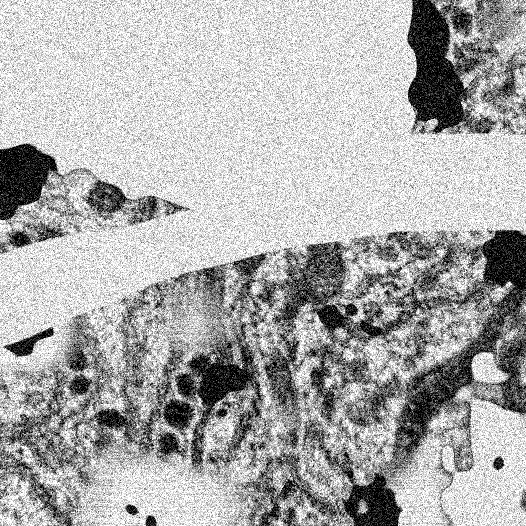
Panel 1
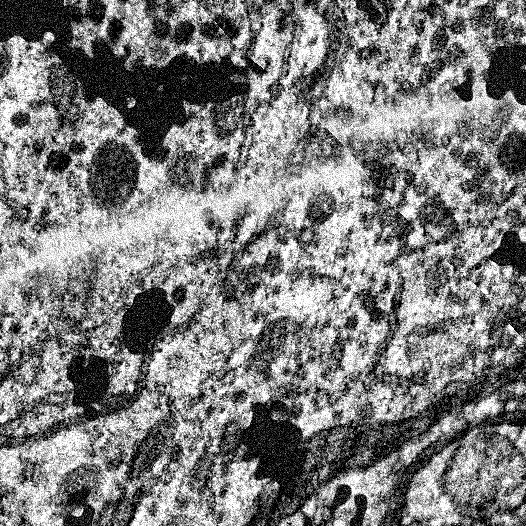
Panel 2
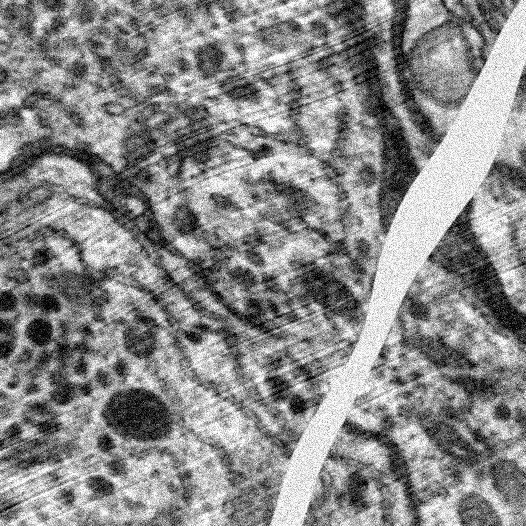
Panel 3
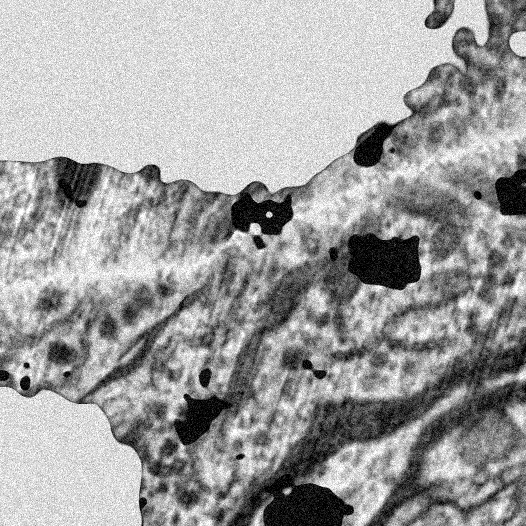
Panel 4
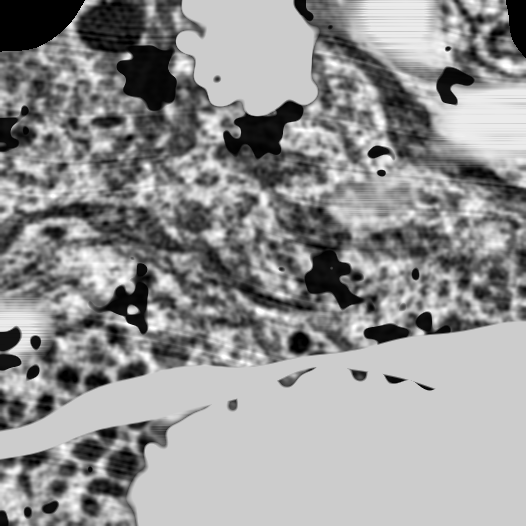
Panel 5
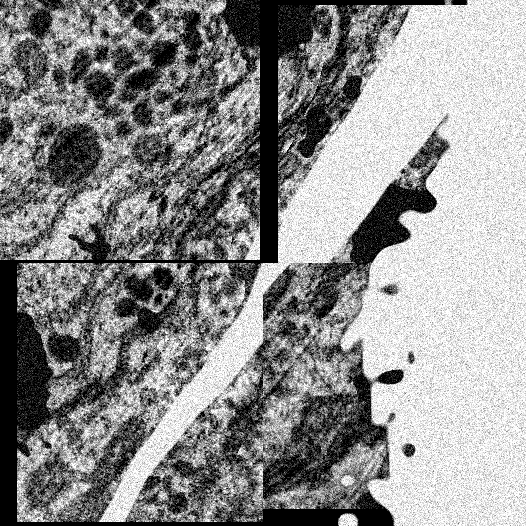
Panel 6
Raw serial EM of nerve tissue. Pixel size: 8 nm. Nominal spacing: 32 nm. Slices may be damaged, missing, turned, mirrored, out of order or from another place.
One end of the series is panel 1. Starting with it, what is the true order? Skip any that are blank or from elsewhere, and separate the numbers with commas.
1, 4, 5, 6, 3, 2

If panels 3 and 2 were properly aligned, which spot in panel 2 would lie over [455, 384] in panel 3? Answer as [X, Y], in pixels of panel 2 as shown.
[204, 451]

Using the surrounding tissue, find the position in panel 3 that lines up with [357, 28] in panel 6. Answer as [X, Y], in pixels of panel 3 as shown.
[66, 138]

